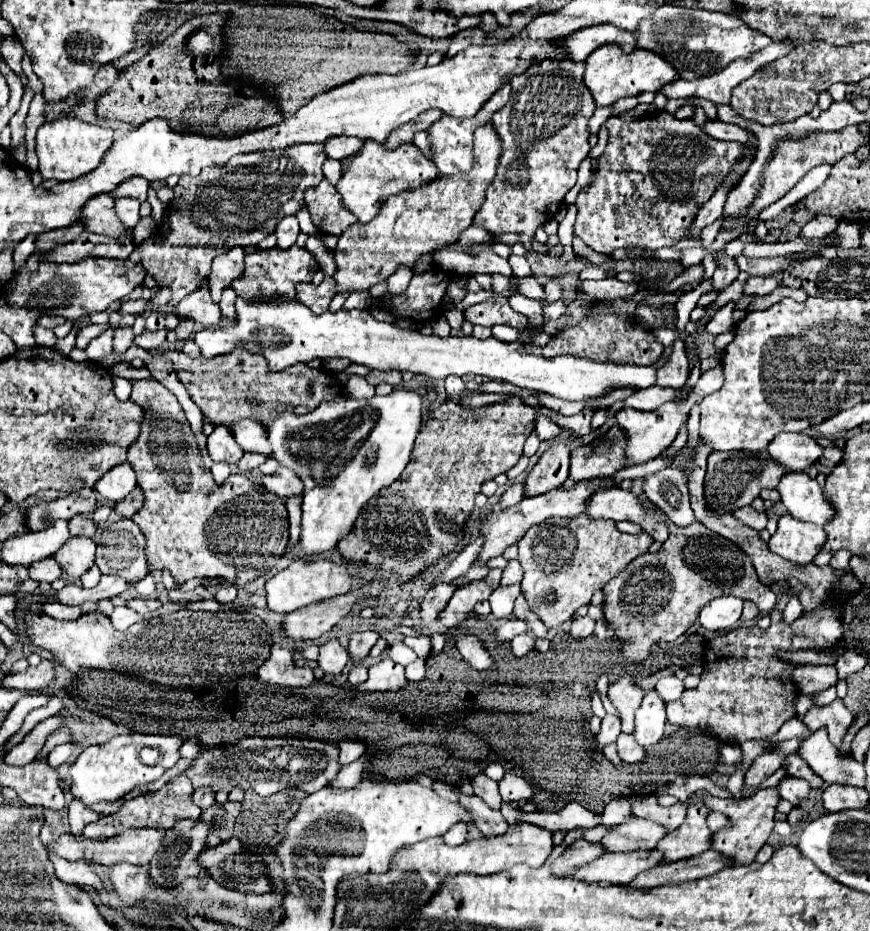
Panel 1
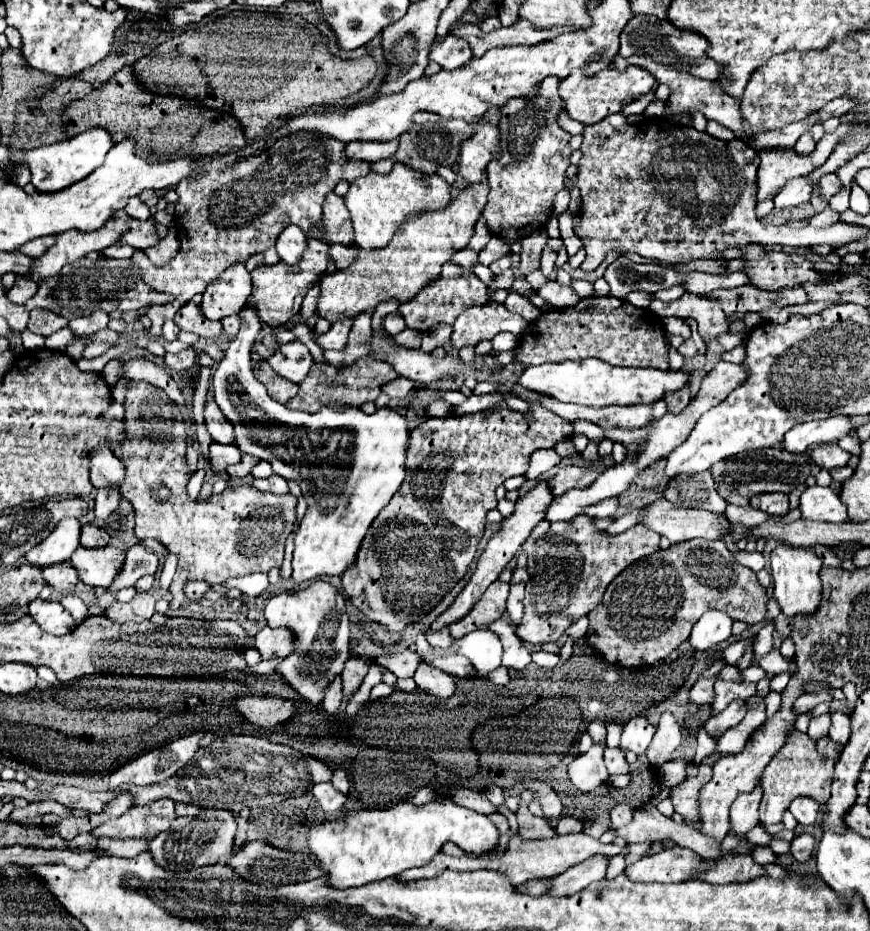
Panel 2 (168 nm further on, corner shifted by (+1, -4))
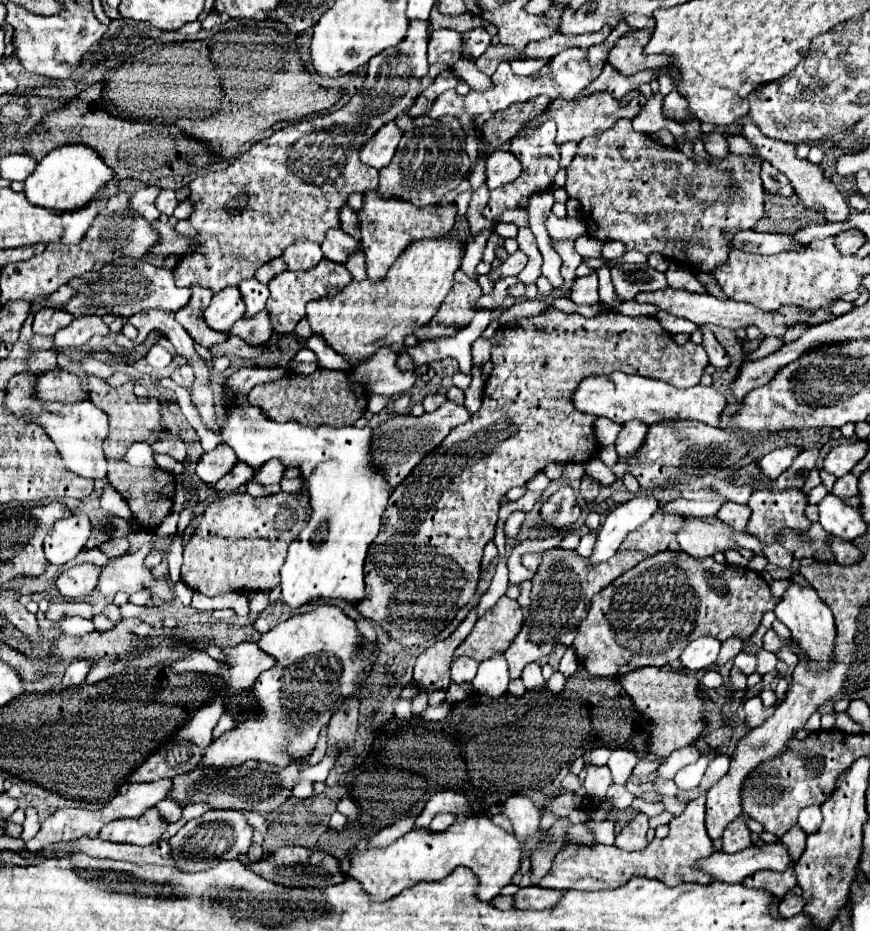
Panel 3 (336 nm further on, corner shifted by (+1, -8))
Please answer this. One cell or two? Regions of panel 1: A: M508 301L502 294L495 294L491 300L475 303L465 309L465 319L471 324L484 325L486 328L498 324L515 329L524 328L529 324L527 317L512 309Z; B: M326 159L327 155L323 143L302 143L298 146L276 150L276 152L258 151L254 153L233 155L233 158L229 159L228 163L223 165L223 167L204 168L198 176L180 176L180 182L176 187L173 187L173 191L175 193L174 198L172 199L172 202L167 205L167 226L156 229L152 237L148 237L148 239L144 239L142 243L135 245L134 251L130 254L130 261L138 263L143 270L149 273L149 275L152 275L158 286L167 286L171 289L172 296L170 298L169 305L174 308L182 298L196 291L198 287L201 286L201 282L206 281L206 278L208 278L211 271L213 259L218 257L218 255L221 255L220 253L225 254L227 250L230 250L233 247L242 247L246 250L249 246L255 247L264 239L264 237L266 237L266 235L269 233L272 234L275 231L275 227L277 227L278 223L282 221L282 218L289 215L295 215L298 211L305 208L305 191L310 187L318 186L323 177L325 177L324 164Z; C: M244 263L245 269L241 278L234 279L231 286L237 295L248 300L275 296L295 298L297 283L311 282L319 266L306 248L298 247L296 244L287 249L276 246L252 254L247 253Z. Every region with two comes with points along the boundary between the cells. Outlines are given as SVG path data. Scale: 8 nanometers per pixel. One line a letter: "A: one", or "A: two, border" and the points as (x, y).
A: one
B: one
C: one

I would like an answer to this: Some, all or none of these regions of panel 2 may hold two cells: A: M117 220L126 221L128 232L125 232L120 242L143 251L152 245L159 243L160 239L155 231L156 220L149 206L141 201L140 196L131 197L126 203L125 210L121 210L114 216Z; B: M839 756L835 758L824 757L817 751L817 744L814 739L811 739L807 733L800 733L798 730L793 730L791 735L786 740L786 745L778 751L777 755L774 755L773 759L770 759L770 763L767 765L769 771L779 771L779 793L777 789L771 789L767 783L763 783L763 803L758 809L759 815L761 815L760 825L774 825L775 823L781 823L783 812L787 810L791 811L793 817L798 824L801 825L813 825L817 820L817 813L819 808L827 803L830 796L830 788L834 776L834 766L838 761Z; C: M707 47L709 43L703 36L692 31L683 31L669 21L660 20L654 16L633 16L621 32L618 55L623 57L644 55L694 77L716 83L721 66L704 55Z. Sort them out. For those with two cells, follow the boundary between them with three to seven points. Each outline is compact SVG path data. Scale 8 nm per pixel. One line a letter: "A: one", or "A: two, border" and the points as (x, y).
A: two, border (124, 211), (132, 218), (139, 220), (152, 217)
B: two, border (822, 805), (809, 796), (797, 796), (789, 804), (789, 807)
C: one

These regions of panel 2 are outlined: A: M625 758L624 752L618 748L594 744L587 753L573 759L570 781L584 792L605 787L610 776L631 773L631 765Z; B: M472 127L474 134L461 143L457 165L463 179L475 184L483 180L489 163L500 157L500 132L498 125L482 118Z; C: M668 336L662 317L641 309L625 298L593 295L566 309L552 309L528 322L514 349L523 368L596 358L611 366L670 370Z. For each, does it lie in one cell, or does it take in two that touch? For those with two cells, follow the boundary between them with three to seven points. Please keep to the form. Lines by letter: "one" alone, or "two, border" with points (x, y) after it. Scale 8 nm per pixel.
A: two, border (605, 747), (602, 759), (610, 775)
B: one
C: one

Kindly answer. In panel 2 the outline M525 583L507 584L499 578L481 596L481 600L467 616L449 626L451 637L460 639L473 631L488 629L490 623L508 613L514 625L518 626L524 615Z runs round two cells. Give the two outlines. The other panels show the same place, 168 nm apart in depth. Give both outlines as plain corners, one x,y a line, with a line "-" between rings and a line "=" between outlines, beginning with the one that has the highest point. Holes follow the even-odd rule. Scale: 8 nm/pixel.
499,578
491,583
473,610
463,619
458,620
458,623
453,623
448,627
451,637
457,640
470,632
488,629
490,623
498,621
506,613
509,593
510,584
500,581
=
520,582
516,584
510,584
510,593
507,597
507,609
509,618
512,619
514,625
518,626
519,622
524,615
524,597
525,597
525,583

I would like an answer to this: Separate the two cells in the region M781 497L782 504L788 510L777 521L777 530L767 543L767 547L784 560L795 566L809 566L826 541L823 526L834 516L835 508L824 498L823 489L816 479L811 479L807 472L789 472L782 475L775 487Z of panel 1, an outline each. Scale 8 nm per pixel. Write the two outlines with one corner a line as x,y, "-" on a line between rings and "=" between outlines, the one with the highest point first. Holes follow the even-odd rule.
789,472
782,475
775,487
784,507
796,519
824,526
834,516
835,508
824,498
823,489
807,472
=
788,512
778,519
776,533
770,537
767,547
775,554
782,556
784,560
792,562
795,566
809,566
810,563
813,563
820,546
824,545
826,538
823,526
796,519

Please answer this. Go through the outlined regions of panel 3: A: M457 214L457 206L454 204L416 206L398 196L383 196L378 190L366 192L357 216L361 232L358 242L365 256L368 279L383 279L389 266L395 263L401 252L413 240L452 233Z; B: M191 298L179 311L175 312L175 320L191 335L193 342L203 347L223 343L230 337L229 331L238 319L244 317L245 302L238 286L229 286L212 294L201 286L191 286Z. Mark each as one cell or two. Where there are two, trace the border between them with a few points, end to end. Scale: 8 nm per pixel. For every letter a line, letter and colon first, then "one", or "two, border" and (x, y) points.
A: one
B: two, border (213, 294), (202, 316), (209, 327), (228, 333)

